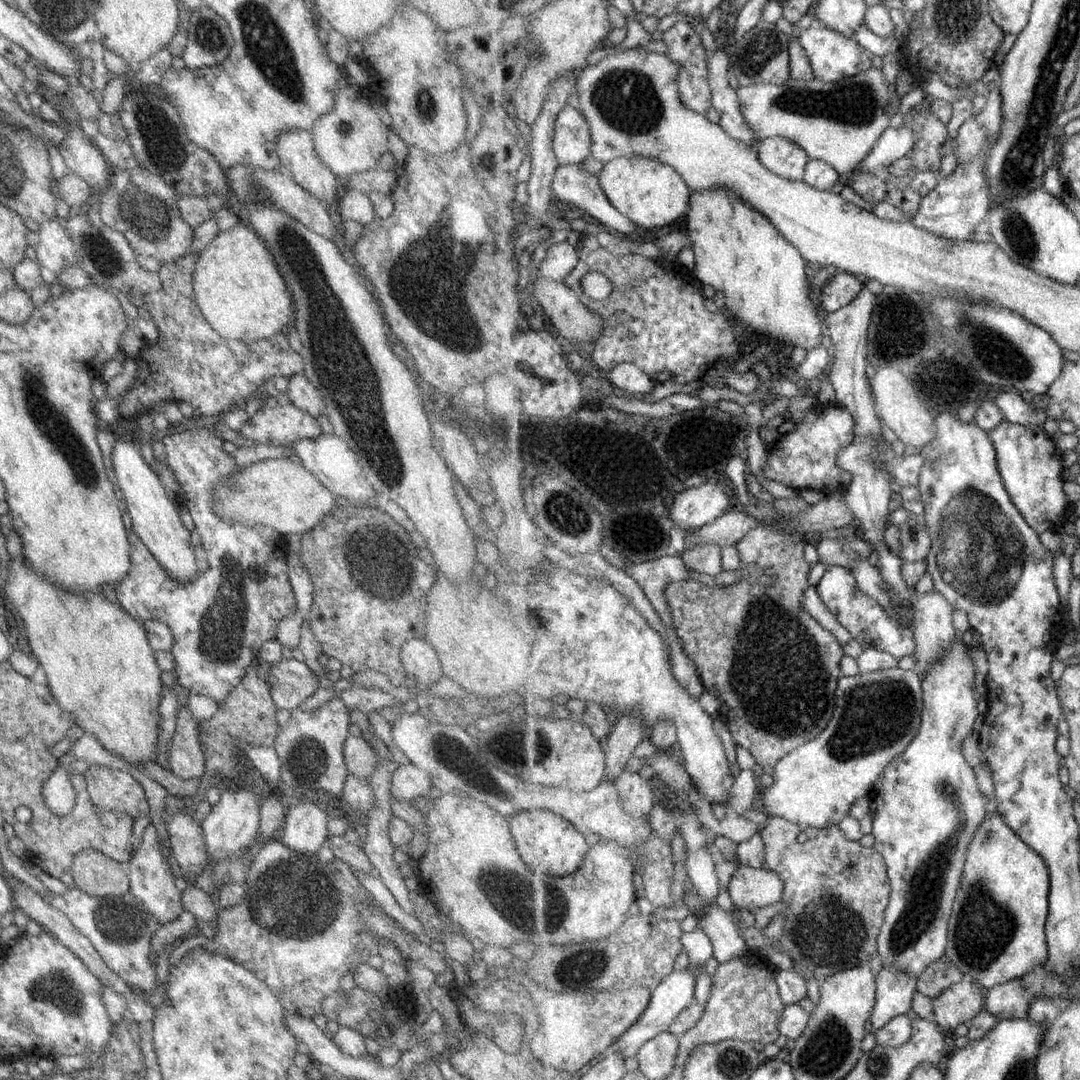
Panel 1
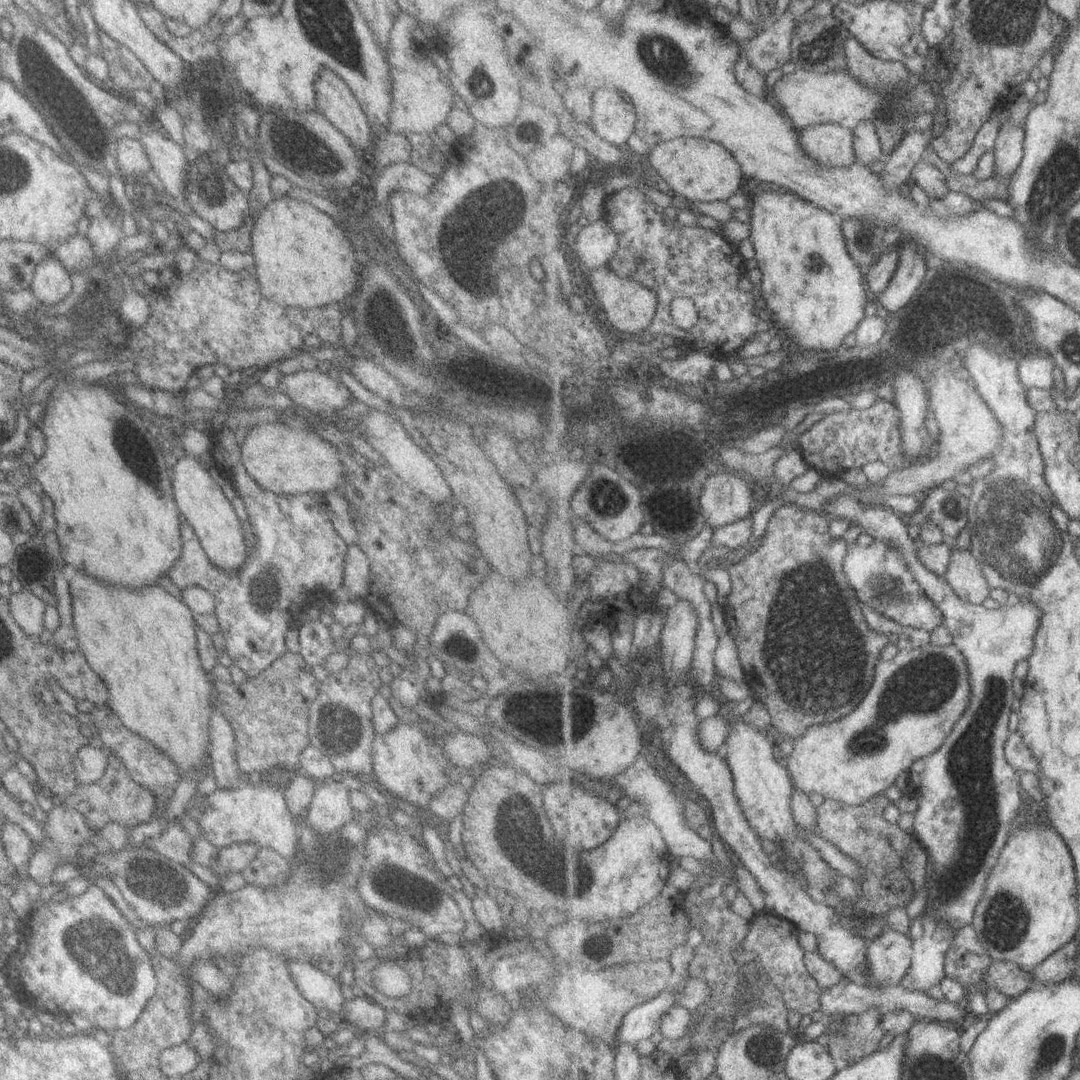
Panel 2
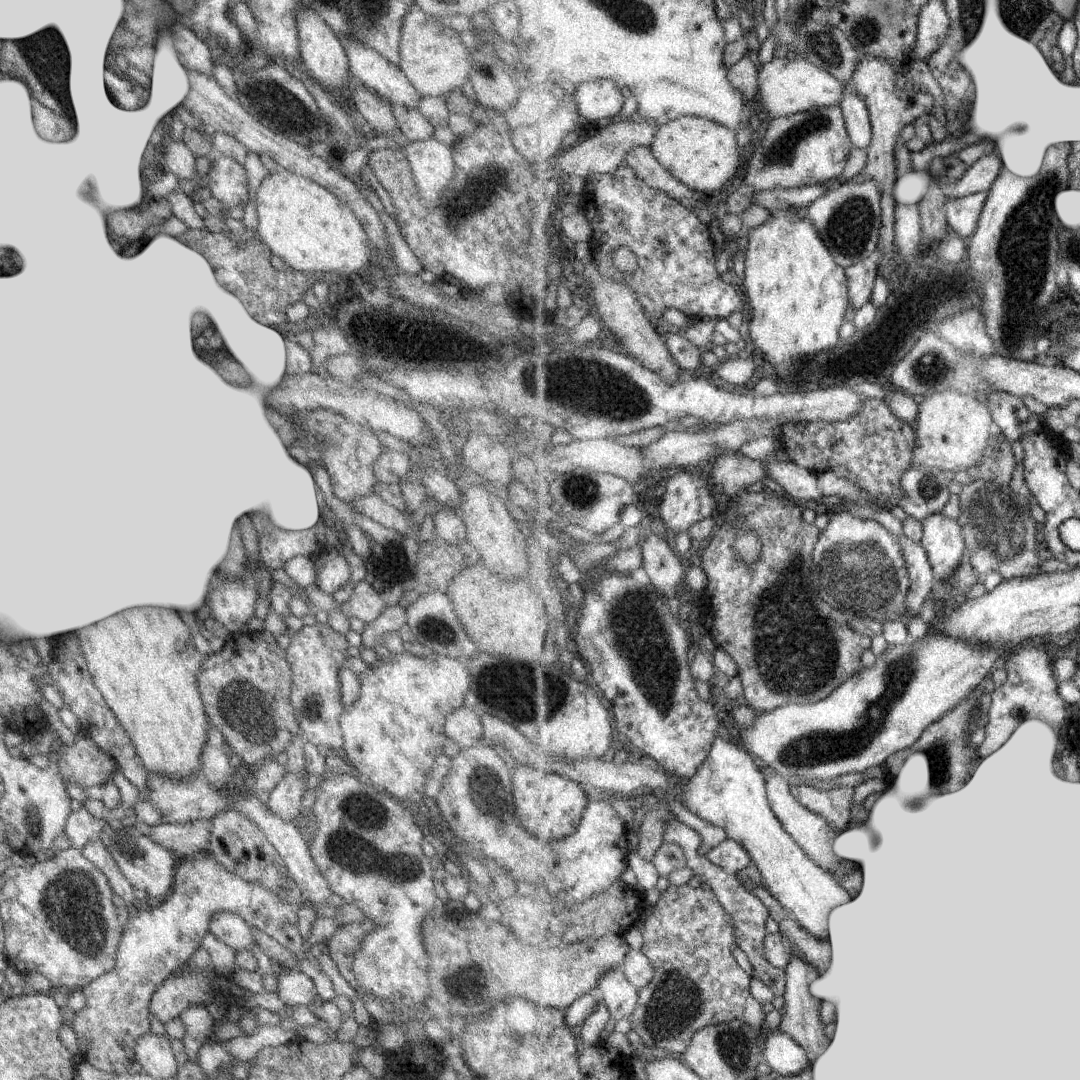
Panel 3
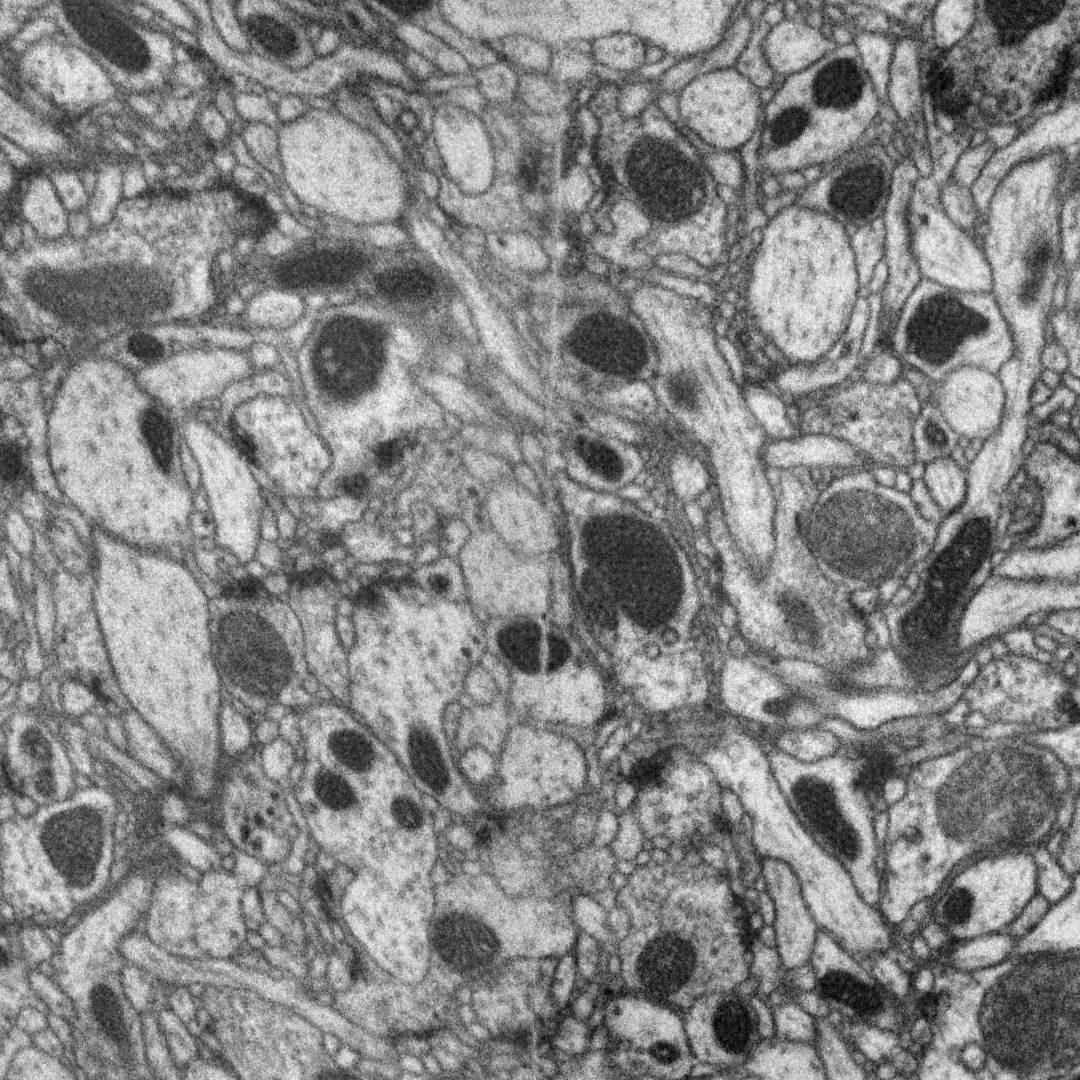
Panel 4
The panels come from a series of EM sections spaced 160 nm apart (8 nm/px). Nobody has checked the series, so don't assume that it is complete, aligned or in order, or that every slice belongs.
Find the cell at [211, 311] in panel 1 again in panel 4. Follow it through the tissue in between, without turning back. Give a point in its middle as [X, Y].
[330, 164]

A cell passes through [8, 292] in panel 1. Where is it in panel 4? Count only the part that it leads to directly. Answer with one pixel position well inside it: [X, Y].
[40, 207]

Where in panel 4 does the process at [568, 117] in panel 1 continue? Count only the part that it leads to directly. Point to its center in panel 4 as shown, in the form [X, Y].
[622, 52]

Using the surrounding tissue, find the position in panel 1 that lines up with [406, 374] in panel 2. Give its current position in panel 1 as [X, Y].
[363, 408]

